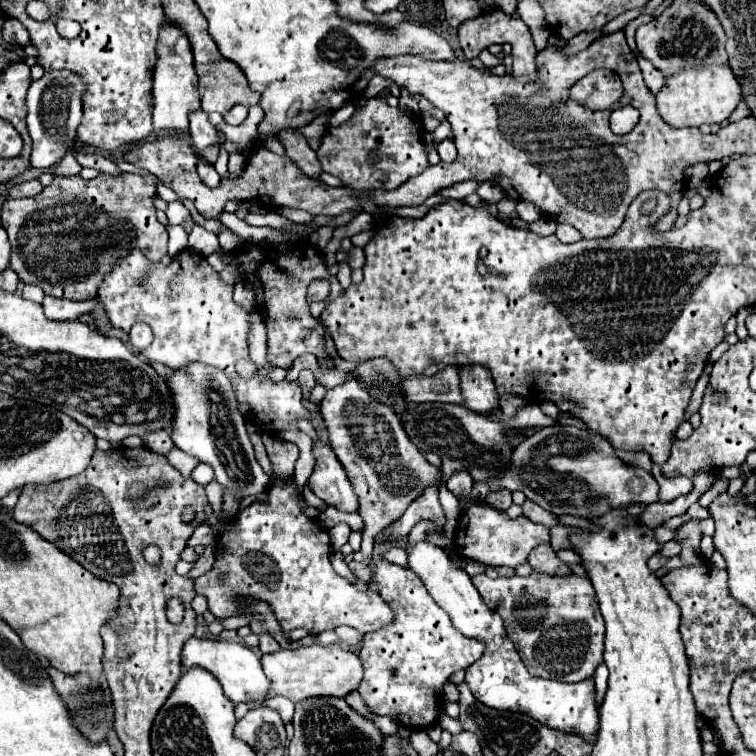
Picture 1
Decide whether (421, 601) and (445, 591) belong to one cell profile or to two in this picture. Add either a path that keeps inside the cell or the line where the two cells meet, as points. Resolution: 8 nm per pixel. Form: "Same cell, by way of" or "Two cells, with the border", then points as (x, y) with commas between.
Two cells, with the border (410, 569), (419, 575), (433, 600), (451, 617), (451, 622), (455, 625), (455, 628), (463, 636), (485, 644), (485, 651), (481, 658), (466, 669)

